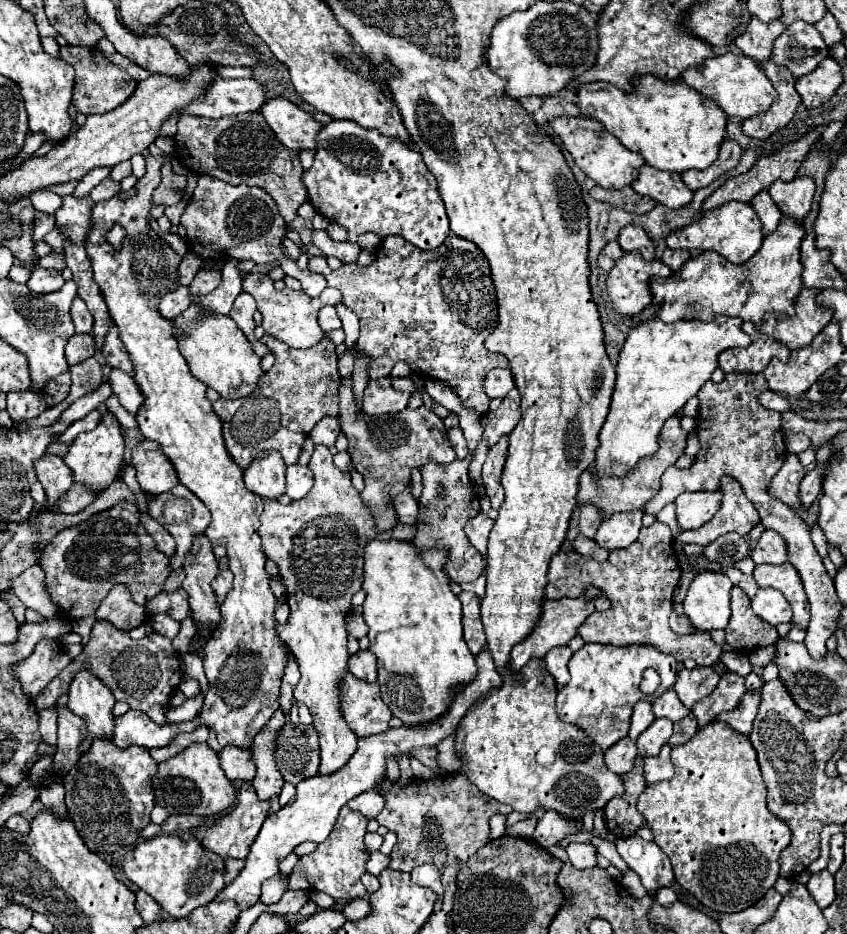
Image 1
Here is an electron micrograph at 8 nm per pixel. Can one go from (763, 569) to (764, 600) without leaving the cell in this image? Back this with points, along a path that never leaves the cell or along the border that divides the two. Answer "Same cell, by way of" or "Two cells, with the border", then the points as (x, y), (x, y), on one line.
Two cells, with the border (759, 587), (775, 588), (786, 597), (786, 600), (788, 600), (793, 610), (793, 618), (791, 623)

